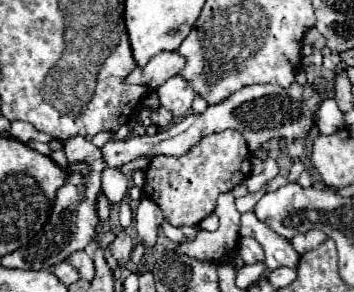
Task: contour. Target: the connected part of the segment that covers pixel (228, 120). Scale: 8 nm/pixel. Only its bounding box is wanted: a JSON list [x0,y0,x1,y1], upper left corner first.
[101,79,335,167]

